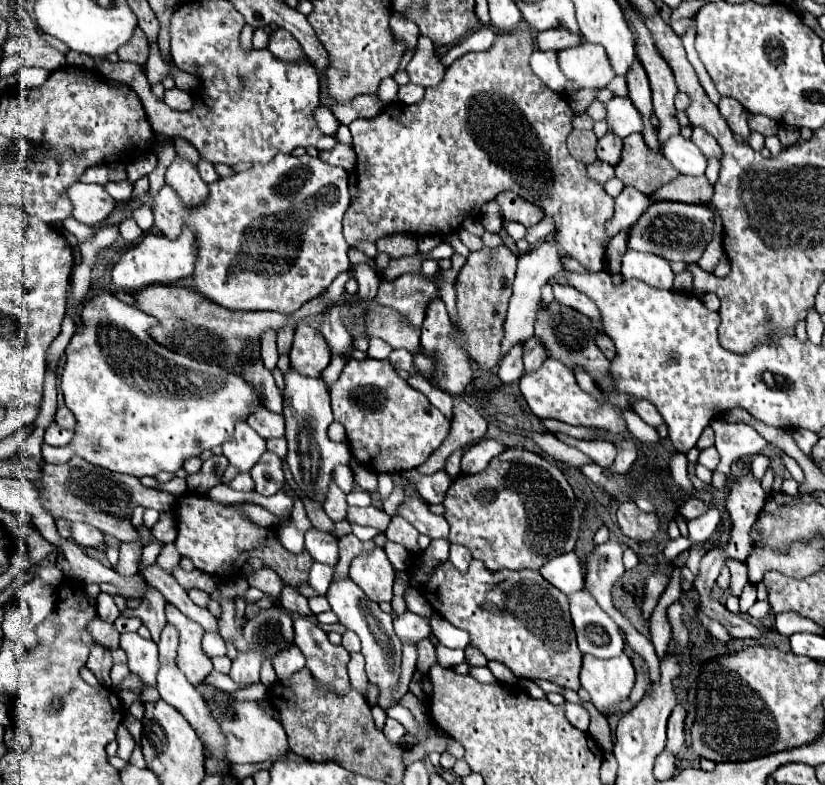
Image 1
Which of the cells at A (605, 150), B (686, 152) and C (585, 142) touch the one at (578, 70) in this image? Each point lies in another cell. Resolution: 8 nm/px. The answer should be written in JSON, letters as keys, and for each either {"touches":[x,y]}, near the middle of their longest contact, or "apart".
{"A":"apart","B":"apart","C":"apart"}

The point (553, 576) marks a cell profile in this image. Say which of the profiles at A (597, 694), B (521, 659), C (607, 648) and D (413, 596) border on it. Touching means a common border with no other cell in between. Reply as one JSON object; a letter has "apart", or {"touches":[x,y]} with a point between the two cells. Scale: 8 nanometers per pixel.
{"A":"apart","B":{"touches":[552,584]},"C":{"touches":[576,591]},"D":"apart"}

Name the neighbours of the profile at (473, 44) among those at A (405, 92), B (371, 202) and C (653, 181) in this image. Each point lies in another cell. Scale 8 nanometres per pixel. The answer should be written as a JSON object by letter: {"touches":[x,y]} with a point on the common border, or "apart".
{"A":"apart","B":{"touches":[475,51]},"C":"apart"}

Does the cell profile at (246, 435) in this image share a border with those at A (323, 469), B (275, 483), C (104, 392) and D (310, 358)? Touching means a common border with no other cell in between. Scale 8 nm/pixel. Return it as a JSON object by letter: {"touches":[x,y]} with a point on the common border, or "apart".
{"A":"apart","B":{"touches":[256,461]},"C":{"touches":[233,432]},"D":"apart"}

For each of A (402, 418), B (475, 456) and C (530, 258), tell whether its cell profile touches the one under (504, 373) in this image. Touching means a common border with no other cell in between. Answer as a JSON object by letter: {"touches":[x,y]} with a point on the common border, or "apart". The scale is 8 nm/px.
{"A":"apart","B":"apart","C":{"touches":[510,349]}}

